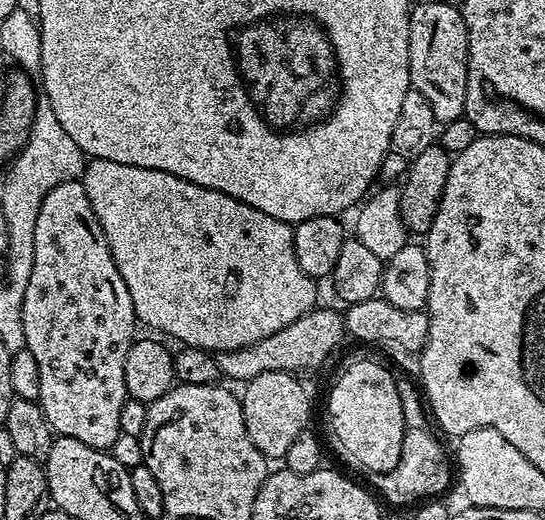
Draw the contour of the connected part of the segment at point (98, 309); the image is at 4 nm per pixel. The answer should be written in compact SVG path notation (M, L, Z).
M84 181L63 182L47 192L39 209L39 218L35 225L35 262L31 271L31 278L27 283L26 295L23 296L23 336L25 337L24 349L35 356L35 364L39 364L39 405L45 413L45 419L53 429L54 435L79 440L96 450L108 451L115 444L115 440L121 435L119 428L119 411L126 400L125 377L123 376L123 364L127 360L127 352L135 341L133 326L135 327L135 315L131 304L131 292L127 292L127 284L123 284L123 276L119 276L119 268L111 256L111 248L103 236L103 228L91 208L91 200L87 200Z

